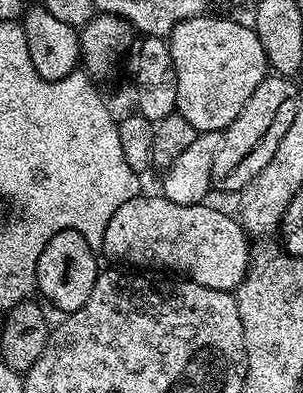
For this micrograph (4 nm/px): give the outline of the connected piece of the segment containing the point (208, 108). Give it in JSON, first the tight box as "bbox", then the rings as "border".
{"bbox":[167,16,270,133],"border":[[[209,16],[192,17],[179,23],[167,40],[178,75],[176,112],[181,113],[183,119],[187,119],[187,123],[191,123],[198,133],[221,133],[241,114],[243,107],[247,107],[247,99],[251,99],[255,87],[259,87],[259,83],[263,83],[270,72],[269,57],[252,24],[240,25],[229,17]]]}

